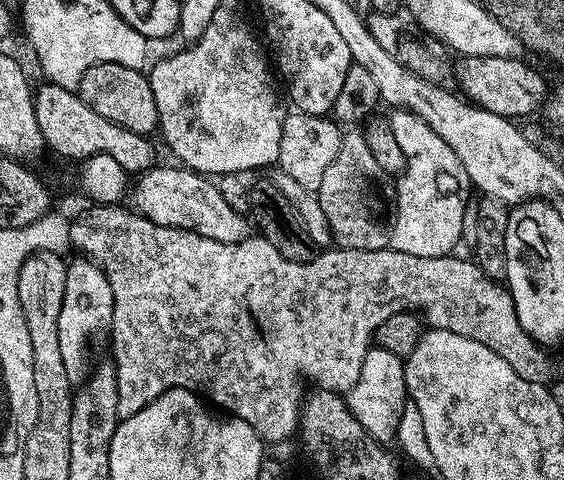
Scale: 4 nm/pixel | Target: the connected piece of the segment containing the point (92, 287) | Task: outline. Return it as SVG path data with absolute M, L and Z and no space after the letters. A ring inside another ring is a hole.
M79 255L76 256L76 261L73 260L68 264L67 274L65 275L65 303L61 307L61 316L57 319L57 337L61 339L61 359L65 362L65 373L69 375L72 383L82 383L87 380L93 368L93 360L91 361L91 340L94 339L98 333L106 334L111 327L111 320L113 319L113 287L109 285L109 279L103 268L96 265L93 261L88 261L86 257Z

